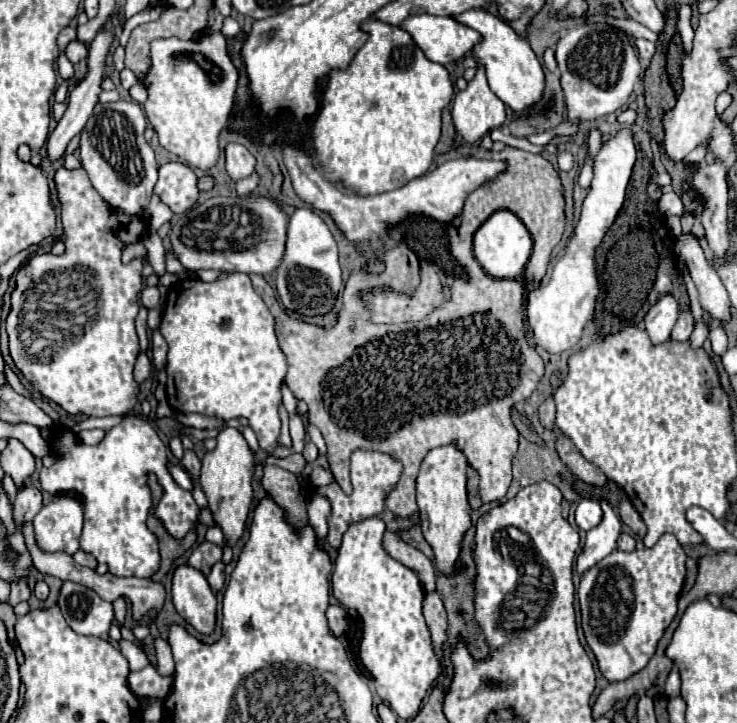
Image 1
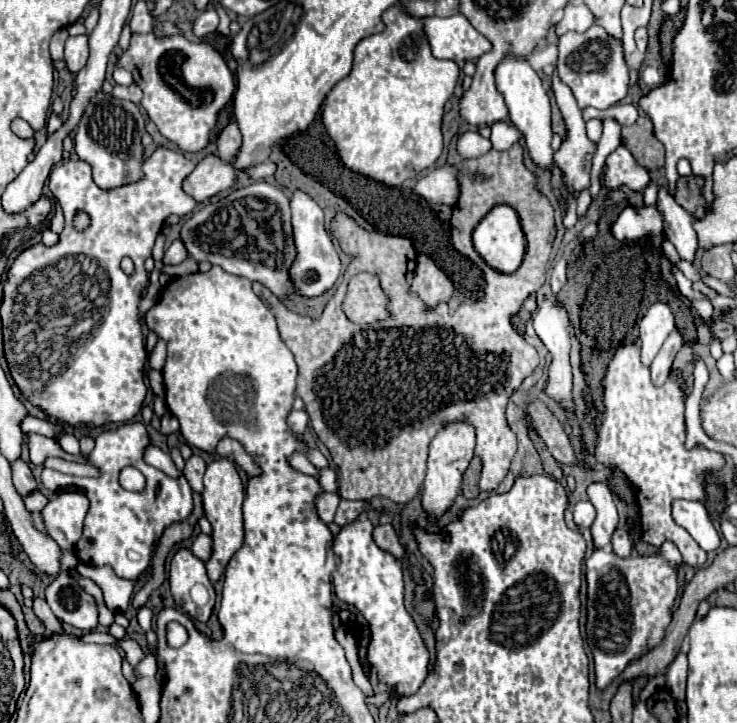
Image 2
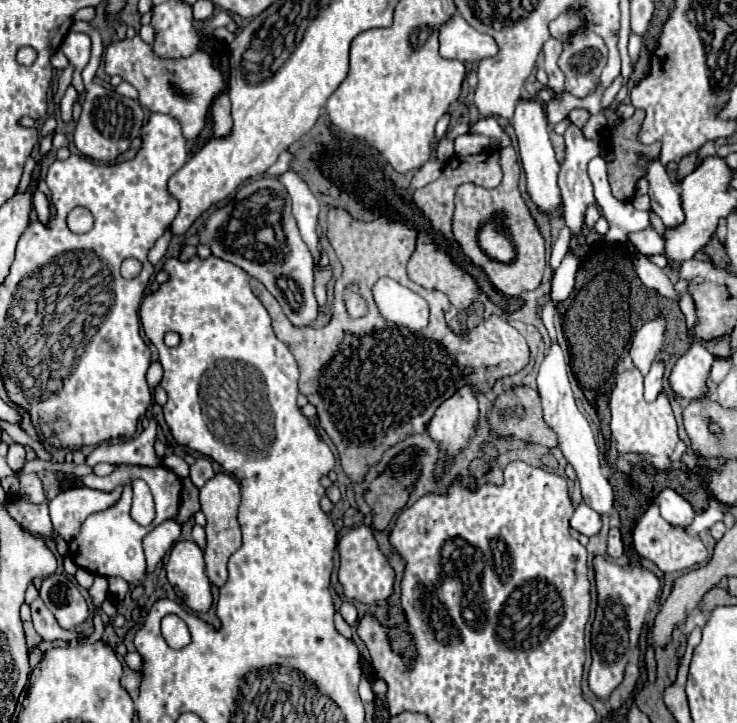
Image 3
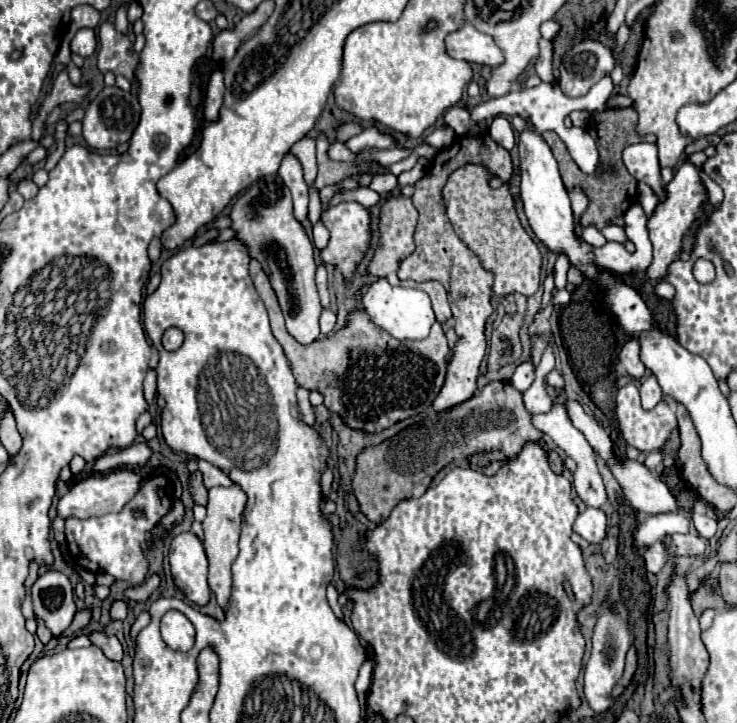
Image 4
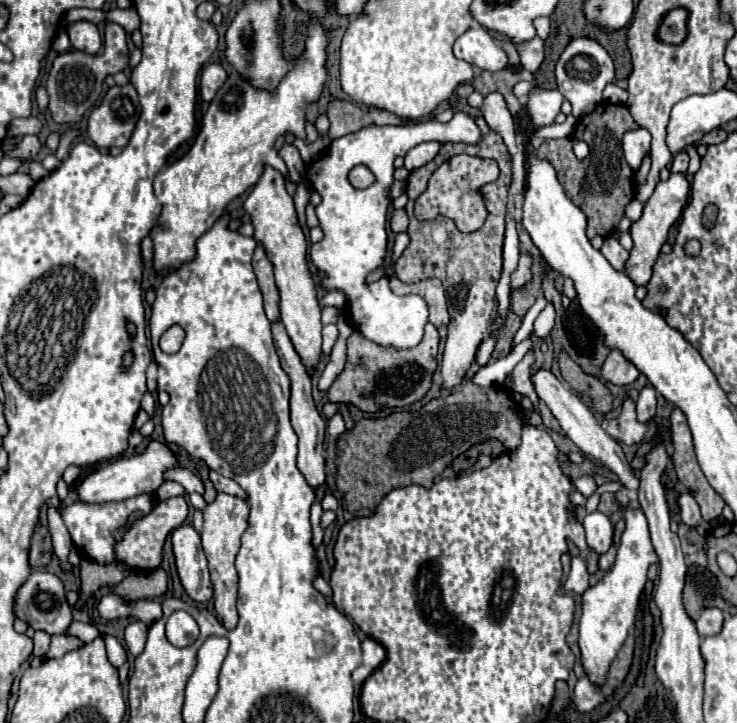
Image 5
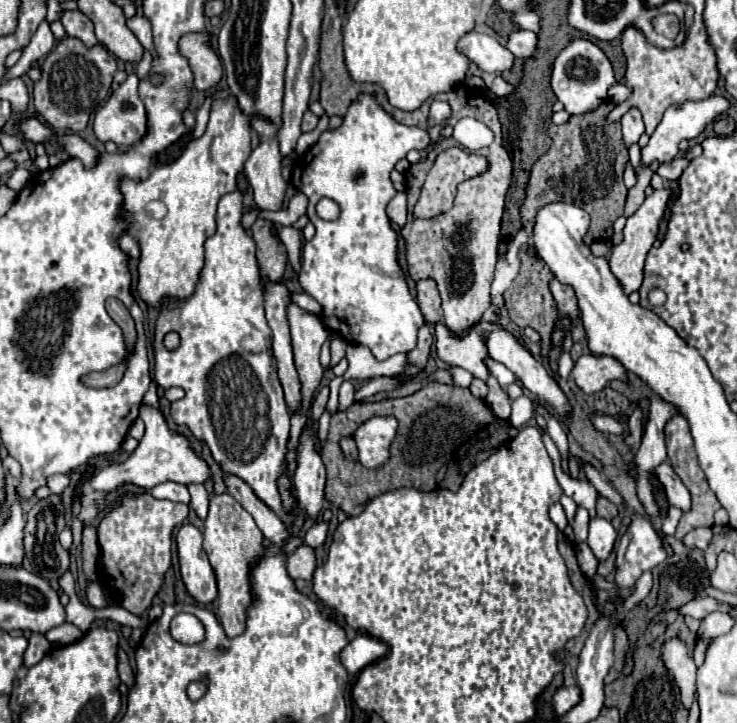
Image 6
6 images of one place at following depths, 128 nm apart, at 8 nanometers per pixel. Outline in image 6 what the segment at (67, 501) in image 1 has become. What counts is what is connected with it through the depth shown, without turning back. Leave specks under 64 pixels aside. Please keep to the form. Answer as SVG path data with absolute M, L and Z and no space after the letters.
M142 406L140 408L140 418L146 424L146 432L144 432L144 436L140 440L140 446L128 456L126 462L112 464L112 466L106 466L104 470L100 470L90 480L90 486L94 490L98 490L98 492L112 492L120 484L136 484L136 486L140 486L144 490L152 490L154 486L158 486L162 482L176 482L176 484L188 486L188 484L204 484L206 480L212 478L210 466L206 464L204 458L200 458L194 452L188 436L172 430L166 424L164 416L156 408Z

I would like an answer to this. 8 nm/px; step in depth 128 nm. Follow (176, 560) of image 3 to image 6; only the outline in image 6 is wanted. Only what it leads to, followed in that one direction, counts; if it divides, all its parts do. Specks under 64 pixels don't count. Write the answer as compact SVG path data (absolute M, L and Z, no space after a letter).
M184 524L176 534L180 574L186 590L196 602L208 604L216 600L218 586L214 568L210 566L210 560L202 548L202 540L202 532L192 524Z

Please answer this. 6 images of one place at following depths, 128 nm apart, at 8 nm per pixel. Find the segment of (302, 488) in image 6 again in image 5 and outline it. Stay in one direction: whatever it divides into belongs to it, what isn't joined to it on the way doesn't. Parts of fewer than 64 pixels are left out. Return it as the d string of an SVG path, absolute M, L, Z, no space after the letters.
M282 320L272 322L272 336L274 336L274 344L276 344L276 350L278 350L278 356L280 356L282 370L290 378L290 420L292 420L294 432L298 436L298 468L300 468L302 476L308 480L308 486L312 490L318 490L326 480L326 456L324 456L324 452L326 452L324 450L326 420L322 418L322 414L314 406L312 388L310 388L310 374L302 366L292 342L290 342L290 336L286 334L286 328L284 328Z

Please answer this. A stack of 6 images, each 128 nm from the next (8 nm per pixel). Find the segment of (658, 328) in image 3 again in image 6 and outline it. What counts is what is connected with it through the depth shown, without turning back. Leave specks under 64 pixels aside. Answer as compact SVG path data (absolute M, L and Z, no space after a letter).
M580 356L570 372L572 380L584 394L602 390L610 380L626 380L626 368L610 356Z

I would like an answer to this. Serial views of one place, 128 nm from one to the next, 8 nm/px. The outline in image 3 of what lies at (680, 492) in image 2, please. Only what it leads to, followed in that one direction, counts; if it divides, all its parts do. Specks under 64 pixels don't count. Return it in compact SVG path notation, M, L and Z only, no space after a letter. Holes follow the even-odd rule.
M632 368L628 372L618 372L616 388L610 394L610 410L612 410L612 440L622 454L640 452L650 458L650 464L658 470L668 472L668 456L674 452L674 444L678 442L676 420L666 396L658 396L656 402L646 402L642 398L642 374ZM650 504L650 508L646 510L646 514L640 518L640 522L634 528L634 548L636 552L654 562L662 572L680 572L680 570L688 570L696 564L702 564L708 558L706 546L702 544L700 538L692 538L688 534L684 534L682 530L672 528L660 514L658 514L658 506Z

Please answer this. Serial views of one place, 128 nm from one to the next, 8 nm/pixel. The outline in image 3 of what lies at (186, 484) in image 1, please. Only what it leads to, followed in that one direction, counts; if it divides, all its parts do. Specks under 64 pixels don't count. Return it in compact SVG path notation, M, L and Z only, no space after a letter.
M150 420L148 428L136 438L130 440L108 440L96 446L86 464L96 466L98 462L112 462L112 464L138 464L138 466L158 466L158 458L154 456L154 441L156 440L157 423Z

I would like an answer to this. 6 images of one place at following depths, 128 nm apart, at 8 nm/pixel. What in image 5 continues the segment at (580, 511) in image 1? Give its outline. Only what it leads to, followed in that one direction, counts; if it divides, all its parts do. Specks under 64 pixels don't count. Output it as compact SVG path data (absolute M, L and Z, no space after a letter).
M592 512L584 518L584 530L586 530L586 542L592 550L596 550L598 554L608 552L608 548L612 546L612 522L608 520L608 516L604 516L602 512Z

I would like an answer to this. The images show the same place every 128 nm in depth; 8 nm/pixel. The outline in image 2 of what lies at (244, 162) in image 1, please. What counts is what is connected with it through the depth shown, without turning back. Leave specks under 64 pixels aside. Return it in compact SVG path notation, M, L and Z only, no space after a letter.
M230 118L228 126L220 132L216 144L218 144L218 156L226 162L232 162L242 144L242 136L240 136L240 130L238 130L238 124L234 118Z

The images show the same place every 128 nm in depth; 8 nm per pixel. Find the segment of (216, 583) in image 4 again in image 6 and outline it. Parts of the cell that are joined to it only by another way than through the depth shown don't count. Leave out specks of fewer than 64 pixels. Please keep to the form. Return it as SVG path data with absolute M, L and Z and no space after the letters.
M228 492L210 498L210 512L204 524L204 550L218 580L218 620L228 638L240 636L252 604L252 568L264 558L264 536L252 516Z

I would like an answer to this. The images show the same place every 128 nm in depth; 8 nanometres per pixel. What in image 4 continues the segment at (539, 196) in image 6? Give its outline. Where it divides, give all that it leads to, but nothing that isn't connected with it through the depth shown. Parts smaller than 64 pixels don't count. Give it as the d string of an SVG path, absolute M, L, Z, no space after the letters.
M608 108L600 114L600 120L598 116L592 116L590 122L588 122L588 132L596 136L596 146L600 150L600 168L598 168L598 174L584 174L578 170L578 166L574 164L574 160L570 158L568 150L566 150L566 144L560 140L560 136L556 132L544 132L542 138L546 140L546 144L552 148L552 154L554 158L558 160L558 166L562 170L562 182L568 190L572 188L584 188L584 194L588 196L590 204L588 208L584 210L584 216L582 216L582 226L596 226L598 230L602 230L604 226L610 224L612 218L618 218L622 216L638 198L638 192L636 192L636 178L632 178L628 174L628 170L624 168L624 162L622 162L622 150L628 146L628 144L634 144L638 142L638 132L636 132L636 126L638 126L638 116L634 112L634 108Z

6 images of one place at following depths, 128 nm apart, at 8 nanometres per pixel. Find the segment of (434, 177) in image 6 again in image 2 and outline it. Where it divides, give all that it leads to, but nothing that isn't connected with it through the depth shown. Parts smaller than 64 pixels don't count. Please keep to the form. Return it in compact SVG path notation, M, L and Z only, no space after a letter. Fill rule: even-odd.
M514 144L510 148L510 172L500 172L500 170L508 170L508 162L500 162L500 160L502 160L502 154L498 154L498 162L496 162L496 156L492 154L486 154L474 160L464 160L464 168L466 168L464 184L462 184L462 192L460 192L460 198L454 206L452 220L450 220L452 244L462 256L470 258L484 272L484 280L486 280L484 294L486 296L472 304L458 306L454 314L449 313L447 304L439 304L435 310L429 312L421 299L410 292L417 252L408 238L390 236L382 232L370 232L362 228L346 212L336 212L330 224L330 232L338 240L342 252L352 256L352 262L348 264L342 284L338 286L330 302L326 304L324 314L320 318L312 320L306 316L298 316L296 312L288 310L266 286L262 286L260 282L254 282L256 296L262 298L270 306L278 322L280 338L292 350L296 358L296 364L298 364L296 394L304 400L306 412L310 414L310 420L312 420L312 428L316 430L318 438L326 444L334 462L340 468L340 490L338 492L346 500L364 500L364 498L372 500L376 496L388 498L396 504L404 504L412 500L418 494L424 482L424 476L426 476L424 472L426 472L428 444L434 438L434 434L442 428L442 424L448 420L466 420L476 428L474 454L482 458L480 490L494 490L508 472L510 460L517 450L517 439L516 434L506 426L504 408L506 408L510 394L538 366L536 348L530 346L512 328L510 318L520 310L522 302L544 284L544 272L546 272L546 264L550 258L550 248L552 248L556 230L554 230L554 210L548 204L548 200L534 190L534 174L528 172L522 162L522 146ZM476 170L480 170L486 176L484 182L474 182L470 178L470 172L476 172ZM496 204L508 204L518 212L518 218L520 218L520 224L522 224L522 230L528 242L520 270L512 274L504 274L504 272L490 268L484 262L484 258L474 250L474 246L470 246L472 230ZM360 272L378 276L389 298L387 309L390 315L383 321L383 326L356 326L342 312L346 284L354 274L360 274Z

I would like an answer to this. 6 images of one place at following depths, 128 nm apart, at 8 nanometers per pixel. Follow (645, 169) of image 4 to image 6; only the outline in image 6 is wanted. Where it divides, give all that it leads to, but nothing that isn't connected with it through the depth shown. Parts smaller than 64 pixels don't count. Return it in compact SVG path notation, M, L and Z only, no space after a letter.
M630 108L622 120L622 132L624 132L624 142L626 146L630 146L632 142L638 142L640 134L644 132L644 122L642 122L642 116L640 116L640 110L638 108Z

